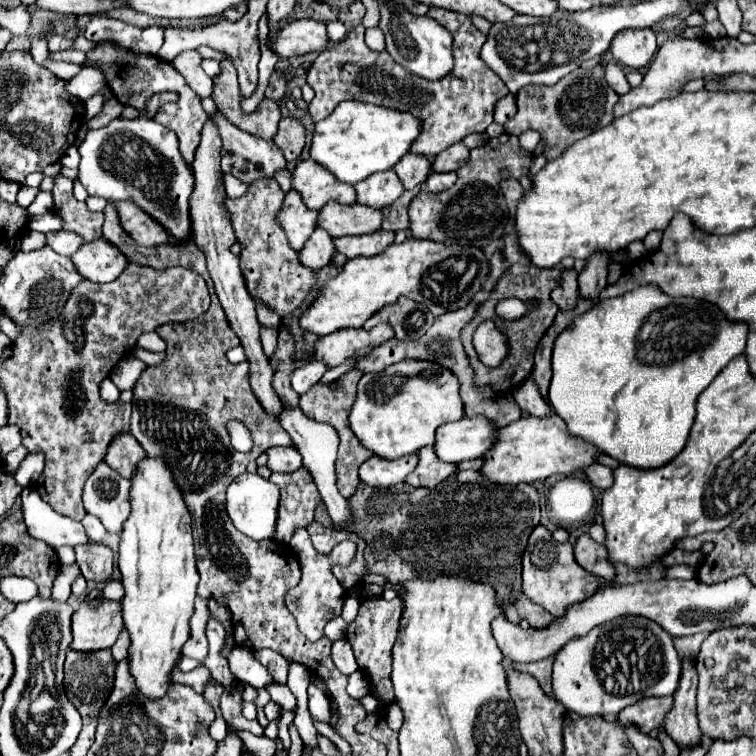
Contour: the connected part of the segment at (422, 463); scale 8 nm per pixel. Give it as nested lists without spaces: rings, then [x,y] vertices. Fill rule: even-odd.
[[[425,446],[417,452],[419,456],[419,464],[417,468],[411,472],[411,476],[407,476],[407,484],[409,486],[423,486],[423,488],[435,488],[439,482],[447,480],[453,472],[455,472],[455,464],[447,464],[441,462],[431,446]]]

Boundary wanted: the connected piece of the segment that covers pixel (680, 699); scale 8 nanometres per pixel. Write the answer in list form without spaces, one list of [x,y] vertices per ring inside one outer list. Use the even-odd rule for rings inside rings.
[[[683,660],[679,686],[673,694],[671,712],[667,712],[663,728],[679,746],[695,746],[703,740],[697,724],[697,672],[695,660]]]

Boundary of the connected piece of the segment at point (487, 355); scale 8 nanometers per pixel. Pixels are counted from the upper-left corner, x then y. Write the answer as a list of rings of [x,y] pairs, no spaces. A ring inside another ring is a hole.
[[[487,320],[475,330],[475,350],[483,364],[489,364],[491,368],[495,368],[509,354],[507,336],[493,322]]]

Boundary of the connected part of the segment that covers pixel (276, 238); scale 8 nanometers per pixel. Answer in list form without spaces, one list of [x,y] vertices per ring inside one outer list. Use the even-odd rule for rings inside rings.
[[[255,180],[241,198],[225,198],[235,238],[241,244],[239,266],[245,286],[253,300],[261,300],[279,316],[291,314],[305,300],[317,280],[313,270],[299,264],[297,252],[289,246],[289,240],[279,224],[275,224],[275,212],[279,210],[283,198],[285,194],[275,180]]]

